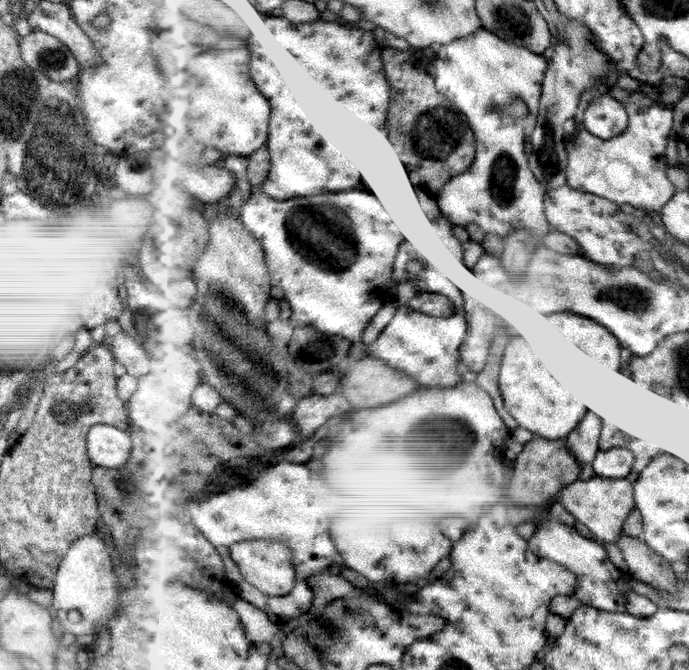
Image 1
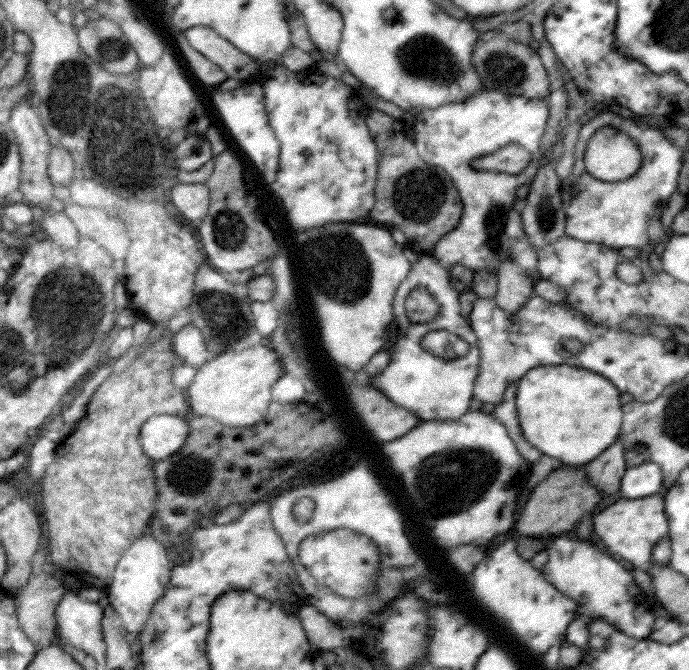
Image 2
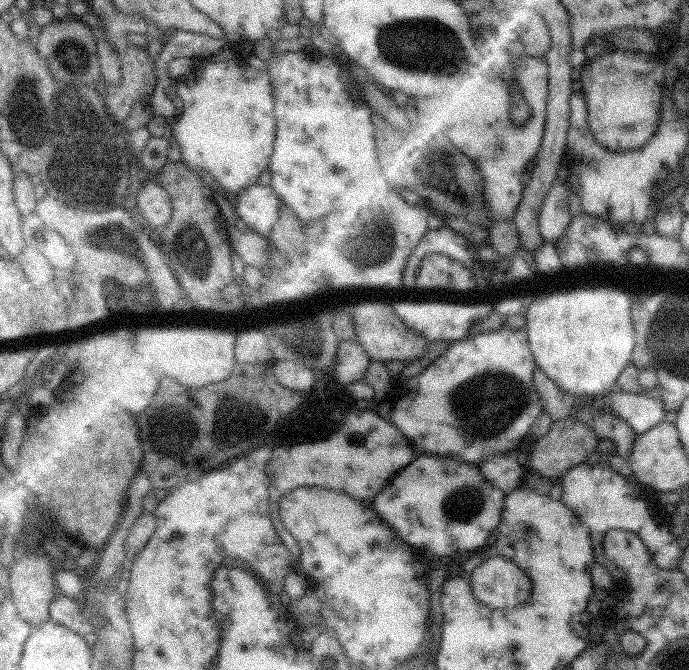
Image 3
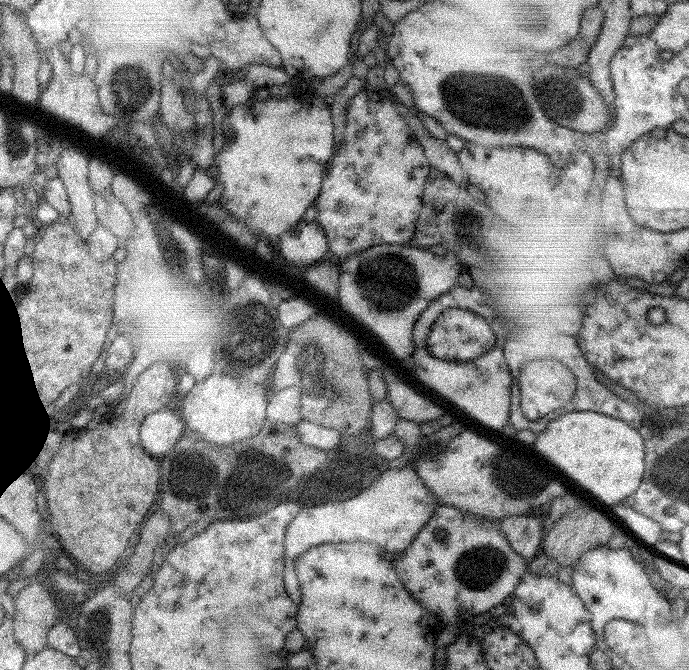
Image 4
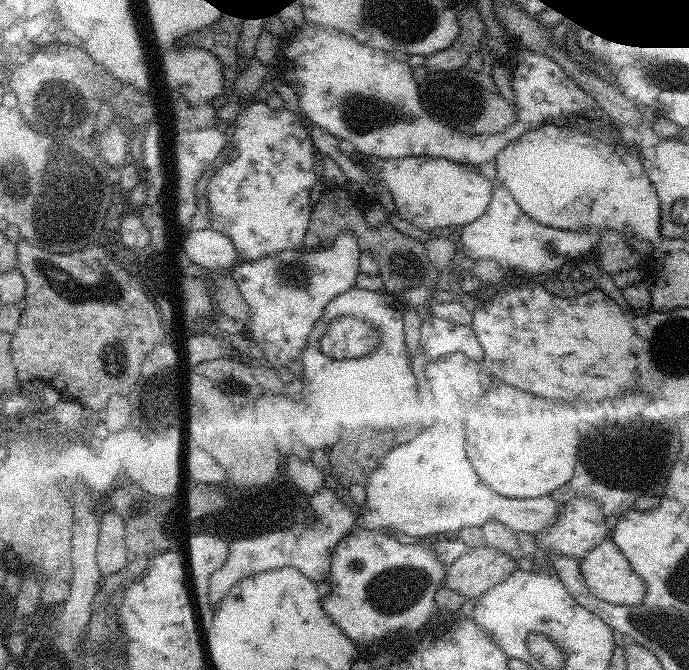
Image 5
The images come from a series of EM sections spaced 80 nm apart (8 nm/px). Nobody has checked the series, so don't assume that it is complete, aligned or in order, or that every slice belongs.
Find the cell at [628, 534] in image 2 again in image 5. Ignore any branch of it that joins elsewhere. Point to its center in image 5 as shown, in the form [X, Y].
[608, 575]

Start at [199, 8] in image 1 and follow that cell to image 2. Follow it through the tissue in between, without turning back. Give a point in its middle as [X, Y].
[234, 65]

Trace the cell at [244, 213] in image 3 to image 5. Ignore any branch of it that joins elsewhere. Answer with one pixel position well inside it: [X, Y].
[208, 249]

